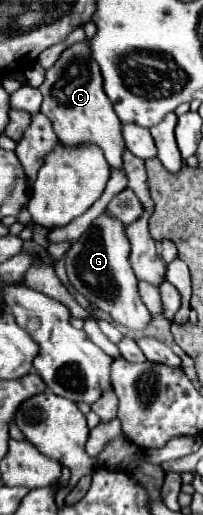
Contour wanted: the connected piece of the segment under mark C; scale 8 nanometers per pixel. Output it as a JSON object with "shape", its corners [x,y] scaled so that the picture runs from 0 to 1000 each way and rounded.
{"shape":[[[433,82],[365,85],[296,109],[296,117],[227,140],[227,159],[197,167],[197,179],[217,186],[197,217],[256,233],[286,272],[315,283],[473,280],[502,287],[552,330],[611,326],[601,299],[621,283],[601,272],[601,241],[502,171],[502,144],[483,124],[443,113]]]}

